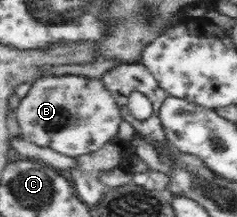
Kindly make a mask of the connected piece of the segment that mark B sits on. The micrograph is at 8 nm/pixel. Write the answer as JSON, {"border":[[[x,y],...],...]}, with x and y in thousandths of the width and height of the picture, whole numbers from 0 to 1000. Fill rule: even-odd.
{"border":[[[198,341],[131,387],[131,415],[68,507],[89,627],[127,659],[241,710],[333,728],[435,691],[498,631],[527,530],[426,369]]]}

